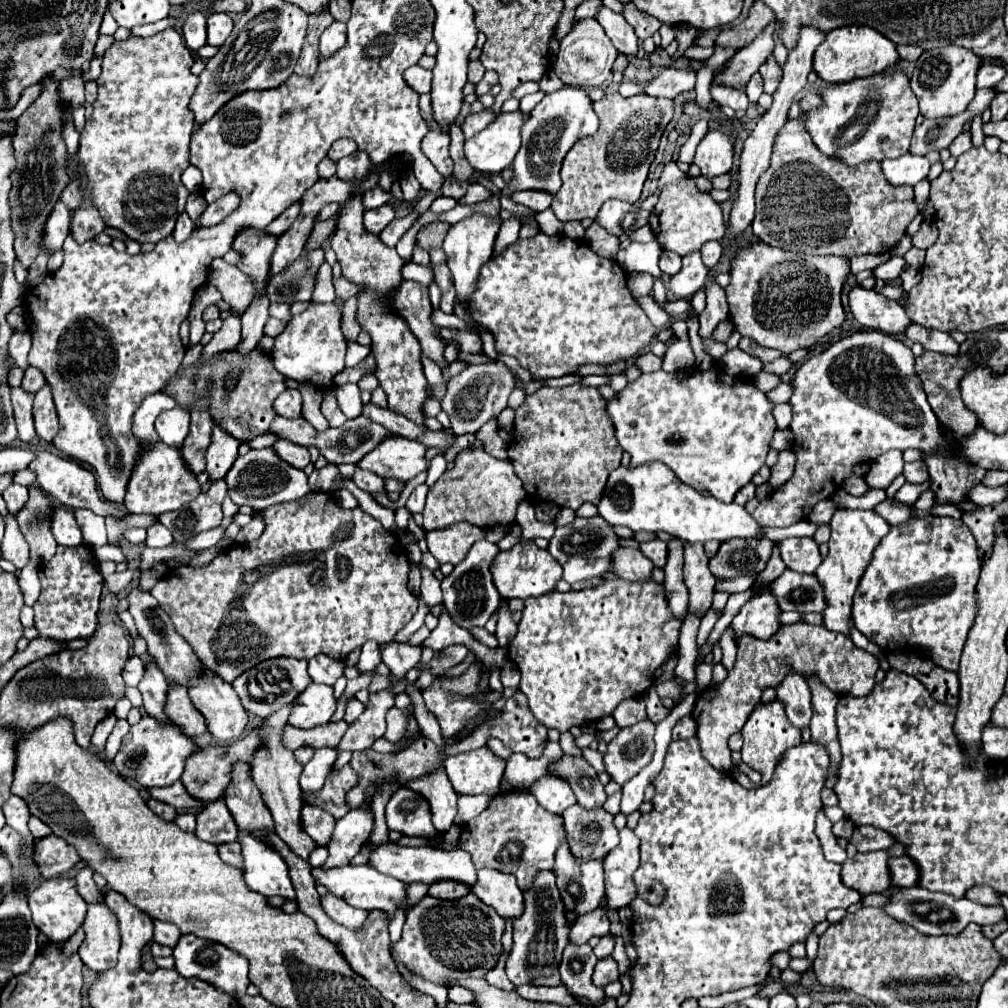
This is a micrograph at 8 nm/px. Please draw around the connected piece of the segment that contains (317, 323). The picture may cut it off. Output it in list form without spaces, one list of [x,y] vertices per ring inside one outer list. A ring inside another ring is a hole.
[[[310,303],[310,307],[304,313],[296,315],[276,337],[272,351],[274,367],[288,379],[306,381],[318,389],[334,387],[334,377],[346,367],[346,339],[340,331],[340,317],[340,307],[334,303]]]

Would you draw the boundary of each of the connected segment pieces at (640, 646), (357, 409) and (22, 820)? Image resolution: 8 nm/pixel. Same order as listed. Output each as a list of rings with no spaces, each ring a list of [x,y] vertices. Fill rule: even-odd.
[[[608,579],[582,591],[550,591],[542,597],[528,597],[518,623],[518,633],[508,645],[508,657],[522,673],[520,691],[528,697],[534,717],[548,729],[568,731],[584,721],[598,721],[610,715],[624,699],[642,697],[654,685],[654,671],[660,669],[678,647],[682,621],[668,607],[664,585],[654,579],[626,581]]]
[[[344,383],[340,387],[336,387],[336,397],[338,397],[338,405],[340,409],[344,409],[346,417],[354,419],[362,413],[362,401],[360,401],[360,391],[356,383]]]
[[[10,797],[4,805],[2,805],[2,811],[4,811],[4,817],[6,817],[6,825],[10,825],[12,829],[20,831],[24,841],[30,843],[32,841],[32,835],[28,831],[28,817],[30,817],[30,811],[26,809],[26,803],[20,799],[20,797]]]

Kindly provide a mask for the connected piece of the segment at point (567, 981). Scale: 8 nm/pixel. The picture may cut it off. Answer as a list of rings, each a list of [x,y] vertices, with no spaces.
[[[568,945],[564,949],[564,957],[560,963],[562,983],[580,997],[588,997],[590,1001],[600,1001],[604,997],[604,989],[592,983],[592,971],[596,965],[596,957],[592,947],[586,945]]]

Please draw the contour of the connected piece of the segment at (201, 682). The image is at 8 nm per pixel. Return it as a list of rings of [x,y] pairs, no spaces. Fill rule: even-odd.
[[[204,671],[202,675],[194,677],[188,685],[188,695],[194,703],[194,707],[206,717],[208,723],[208,731],[212,733],[212,737],[216,737],[220,743],[228,743],[228,741],[236,741],[244,735],[244,729],[248,725],[248,715],[246,709],[240,703],[238,693],[232,689],[232,685],[228,681],[224,681],[222,677],[218,677],[214,671]]]

